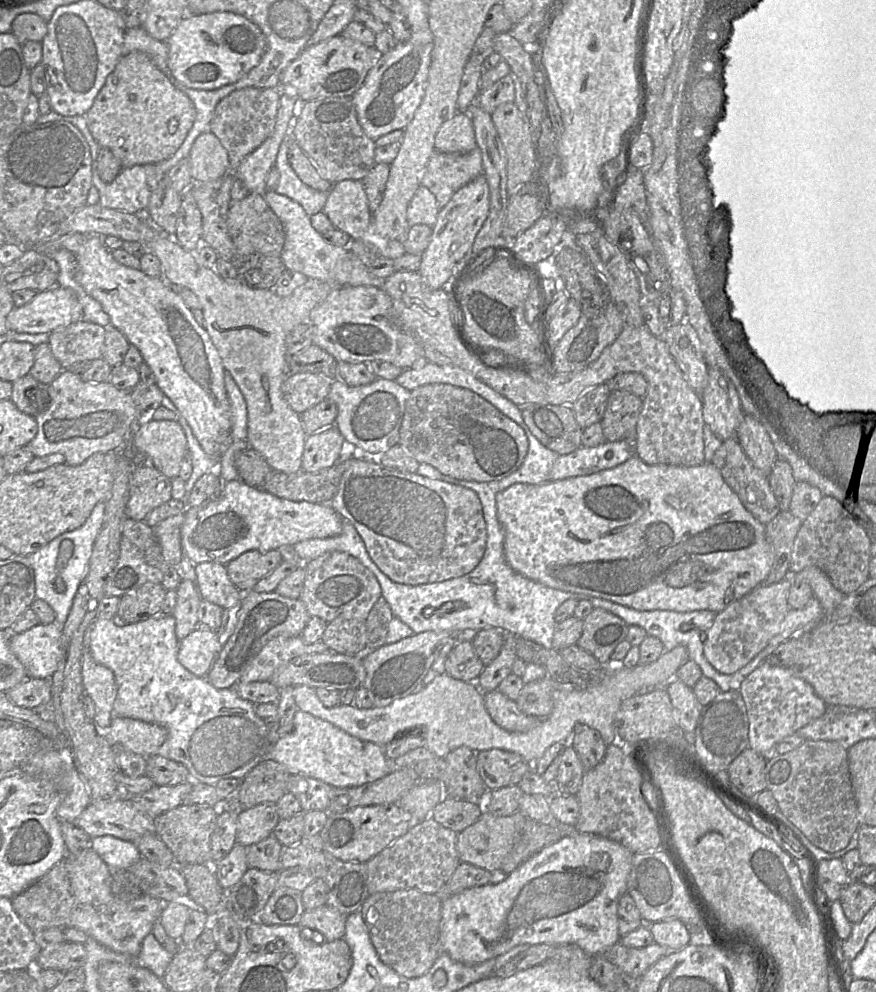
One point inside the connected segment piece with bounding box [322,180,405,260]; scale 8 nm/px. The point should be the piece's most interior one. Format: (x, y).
(347, 207)

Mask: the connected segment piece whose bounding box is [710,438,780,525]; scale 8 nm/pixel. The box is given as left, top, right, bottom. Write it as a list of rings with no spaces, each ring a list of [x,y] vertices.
[[[735,438],[722,441],[710,463],[719,470],[724,481],[738,496],[743,506],[759,522],[766,525],[780,512],[778,501],[769,485],[768,474],[751,463]]]

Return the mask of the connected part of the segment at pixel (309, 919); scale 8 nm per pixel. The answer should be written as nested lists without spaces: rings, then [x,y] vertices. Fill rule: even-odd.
[[[324,905],[306,910],[302,915],[299,926],[320,932],[327,942],[342,939],[345,934],[346,915],[337,909]]]

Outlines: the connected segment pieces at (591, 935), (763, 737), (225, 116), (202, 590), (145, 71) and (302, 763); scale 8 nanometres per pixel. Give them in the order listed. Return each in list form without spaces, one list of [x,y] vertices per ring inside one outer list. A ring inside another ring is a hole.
[[[576,833],[541,849],[507,875],[499,884],[460,891],[442,901],[441,950],[452,959],[475,965],[500,956],[521,944],[576,945],[596,955],[620,941],[618,902],[627,893],[633,853],[613,840]]]
[[[764,661],[744,679],[739,690],[749,719],[749,747],[761,755],[768,755],[778,742],[821,717],[828,707],[790,667],[772,666]]]
[[[243,88],[223,98],[210,123],[212,132],[228,152],[229,172],[234,173],[242,160],[258,148],[271,134],[280,103],[281,91],[274,88]]]
[[[214,562],[196,564],[196,586],[202,600],[216,604],[223,609],[240,602],[240,592],[231,582],[226,565]]]
[[[142,52],[123,55],[107,77],[93,105],[85,114],[89,131],[100,147],[106,147],[120,160],[122,167],[155,164],[170,158],[182,145],[196,117],[189,97],[173,86],[151,58]]]
[[[298,709],[292,731],[274,745],[270,759],[284,765],[290,775],[314,778],[333,788],[358,787],[392,771],[392,762],[386,758],[384,747],[360,740],[332,723]]]

